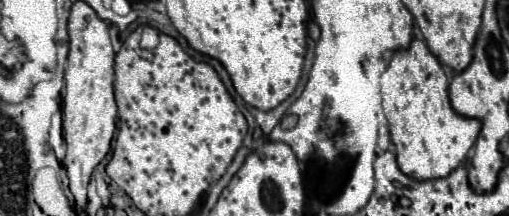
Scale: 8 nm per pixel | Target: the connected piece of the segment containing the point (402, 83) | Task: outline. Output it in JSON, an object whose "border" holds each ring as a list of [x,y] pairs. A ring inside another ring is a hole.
{"border":[[[412,40],[408,50],[394,52],[388,70],[382,74],[382,108],[390,124],[392,144],[396,148],[398,168],[414,180],[436,180],[452,174],[468,156],[480,134],[480,120],[458,116],[448,100],[448,76],[442,64],[430,54],[422,40]]]}

